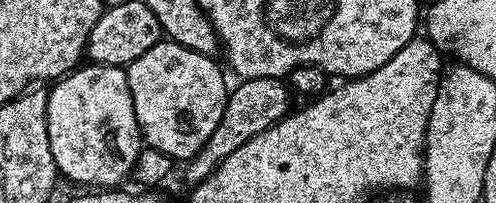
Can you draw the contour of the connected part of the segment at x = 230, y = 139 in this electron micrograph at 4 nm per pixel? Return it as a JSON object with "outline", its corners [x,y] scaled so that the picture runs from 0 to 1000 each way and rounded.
{"outline":[[[534,379],[532,389],[488,389],[478,404],[480,424],[462,443],[452,527],[452,567],[444,567],[444,611],[435,645],[427,645],[419,704],[399,759],[373,798],[377,916],[389,921],[413,872],[425,872],[435,823],[476,744],[476,724],[492,724],[500,685],[524,665],[524,645],[544,635],[558,596],[567,596],[579,557],[587,552],[587,443],[575,394],[558,379]]]}

